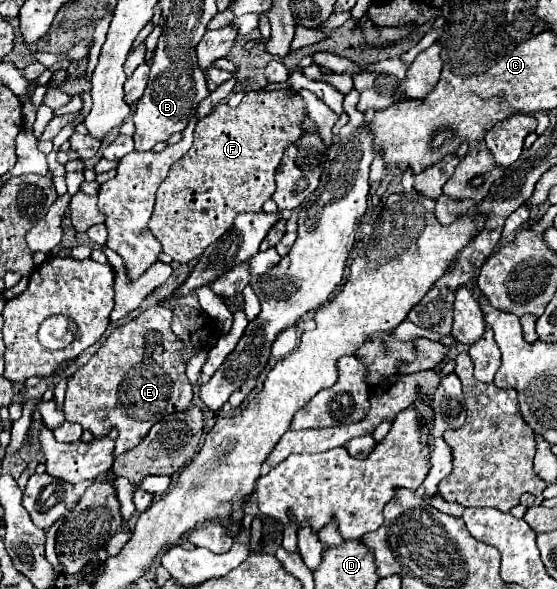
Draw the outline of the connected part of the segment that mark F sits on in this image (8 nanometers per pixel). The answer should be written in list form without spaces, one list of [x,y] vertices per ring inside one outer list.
[[[285,90],[247,91],[235,109],[227,103],[219,103],[211,115],[197,121],[193,147],[171,167],[167,179],[157,189],[155,209],[149,219],[149,229],[161,241],[163,253],[179,263],[189,263],[199,257],[207,245],[225,235],[233,227],[237,215],[261,211],[263,203],[275,191],[273,173],[285,149],[303,133],[305,105],[299,105],[299,101],[299,95],[291,95]]]

